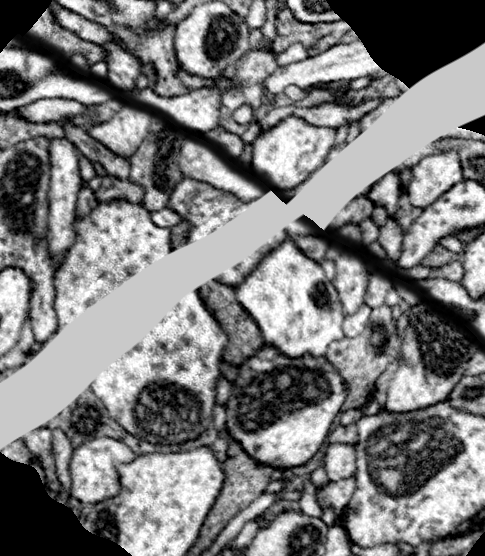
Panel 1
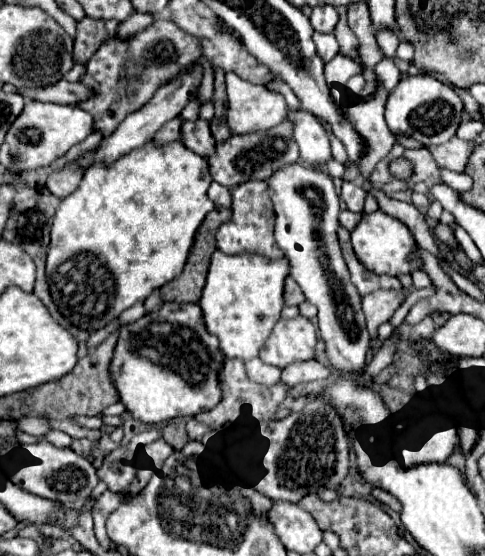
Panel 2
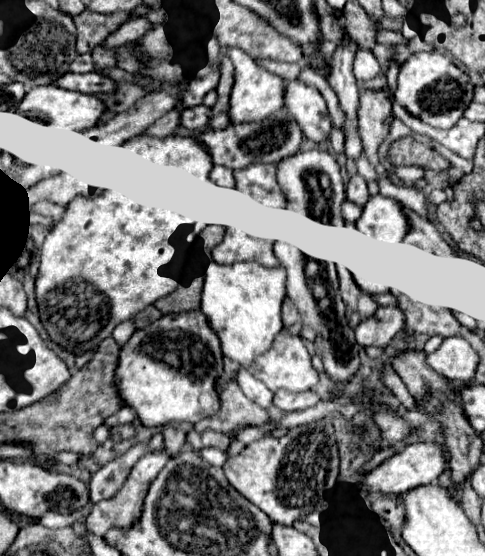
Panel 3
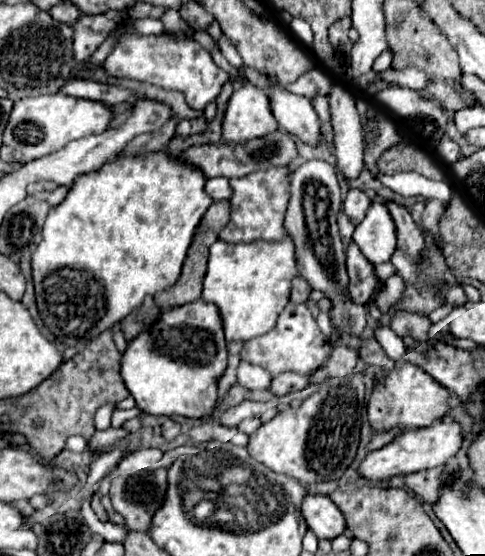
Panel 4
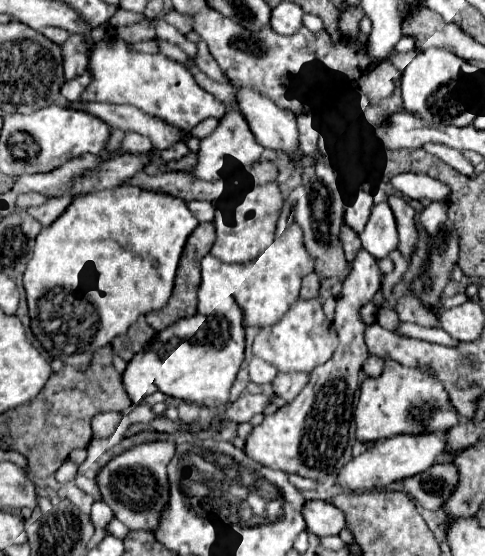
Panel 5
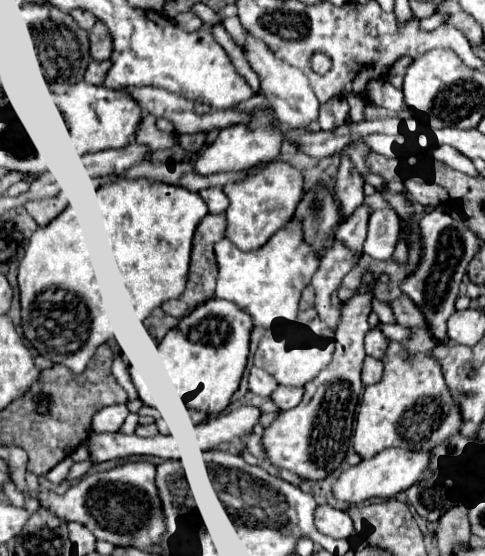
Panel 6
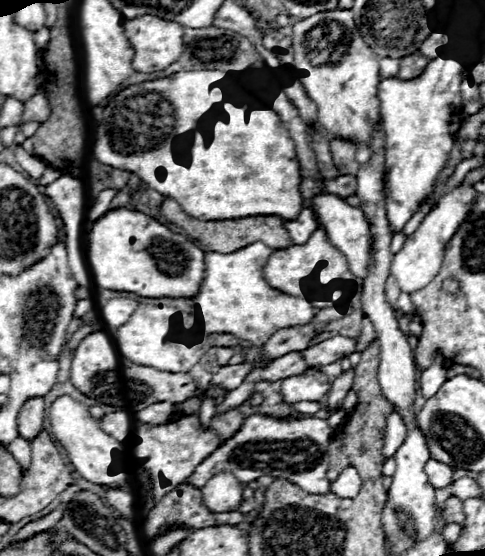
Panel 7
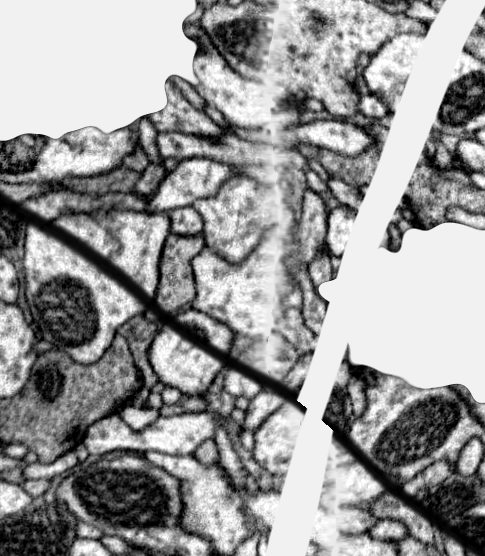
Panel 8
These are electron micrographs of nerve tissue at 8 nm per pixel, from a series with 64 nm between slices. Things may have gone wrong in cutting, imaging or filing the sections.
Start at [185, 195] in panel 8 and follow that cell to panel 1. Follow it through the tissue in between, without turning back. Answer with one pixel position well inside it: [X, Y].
[122, 135]

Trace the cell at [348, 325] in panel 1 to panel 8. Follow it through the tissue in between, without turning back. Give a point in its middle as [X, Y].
[239, 382]

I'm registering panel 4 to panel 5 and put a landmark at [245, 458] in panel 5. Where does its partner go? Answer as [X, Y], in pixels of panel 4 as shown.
[252, 460]

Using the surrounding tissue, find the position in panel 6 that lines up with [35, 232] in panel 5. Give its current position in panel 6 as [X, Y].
[32, 226]

